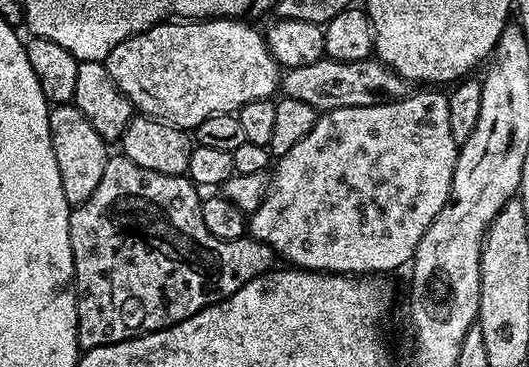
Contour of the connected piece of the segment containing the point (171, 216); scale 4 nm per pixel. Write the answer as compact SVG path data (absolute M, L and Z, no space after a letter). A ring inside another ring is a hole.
M109 156L106 171L102 171L102 183L98 183L94 195L70 212L70 247L76 272L74 288L81 350L129 341L141 333L177 325L179 321L190 319L190 315L234 295L238 287L246 287L250 279L273 268L274 254L269 245L251 239L219 241L210 235L206 223L202 223L202 197L196 193L199 193L197 186L187 176L162 175L138 167L138 163L126 156Z

